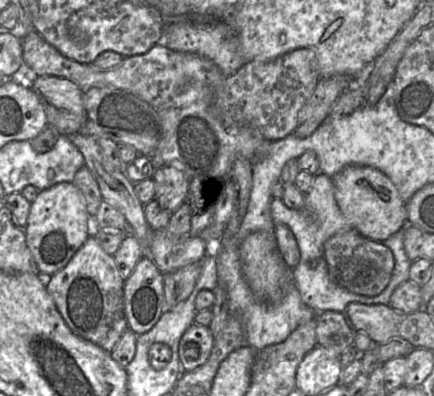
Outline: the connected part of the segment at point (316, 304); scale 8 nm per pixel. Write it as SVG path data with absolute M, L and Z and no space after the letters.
M318 172L313 175L312 186L304 193L305 204L302 209L293 210L284 205L281 199L273 198L270 204L271 218L276 224L286 225L293 233L300 253L299 263L292 269L293 281L300 293L302 301L315 312L344 312L350 303L366 305L388 305L393 291L403 282L409 280L411 261L404 249L404 233L409 225L407 220L402 228L388 239L380 243L388 247L394 257L394 269L385 289L373 297L362 296L348 292L335 286L329 279L327 262L324 257L324 243L339 231L352 229L340 211L334 195L334 184L331 177Z

